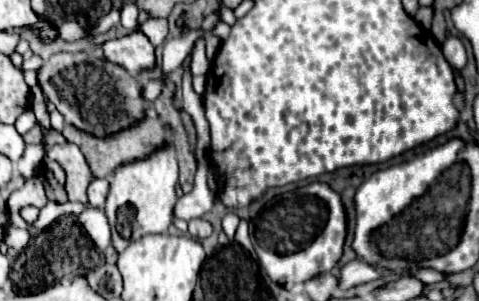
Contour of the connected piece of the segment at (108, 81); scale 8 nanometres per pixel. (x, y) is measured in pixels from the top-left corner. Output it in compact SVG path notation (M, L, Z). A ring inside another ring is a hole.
M60 52L54 54L38 70L38 84L44 96L72 124L98 138L110 136L144 118L146 100L140 96L138 82L120 66L92 52Z

